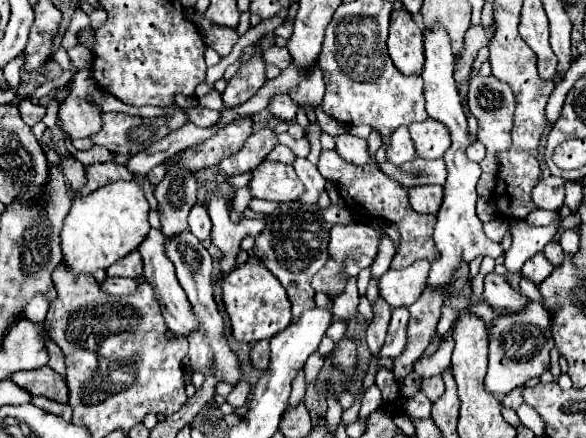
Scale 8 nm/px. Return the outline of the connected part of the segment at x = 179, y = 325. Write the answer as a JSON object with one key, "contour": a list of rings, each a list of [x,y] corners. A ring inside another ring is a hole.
{"contour":[[[150,228],[150,234],[146,236],[144,244],[140,244],[138,252],[142,254],[142,260],[144,260],[144,276],[152,284],[152,288],[156,292],[156,298],[158,298],[158,302],[162,306],[162,314],[166,318],[166,326],[174,334],[186,338],[188,332],[192,332],[192,328],[196,328],[196,316],[192,316],[192,304],[188,304],[188,296],[184,296],[184,290],[180,288],[180,282],[176,280],[174,266],[164,254],[164,242],[166,242],[164,234],[160,230]]]}

